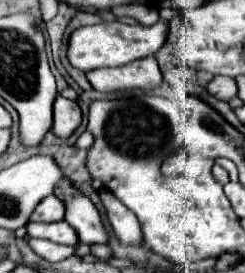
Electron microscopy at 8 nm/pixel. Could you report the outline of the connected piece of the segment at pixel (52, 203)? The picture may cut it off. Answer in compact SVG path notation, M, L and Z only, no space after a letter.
M49 195L35 207L35 211L31 213L29 221L53 223L53 221L61 221L63 215L65 215L65 205L55 195Z

